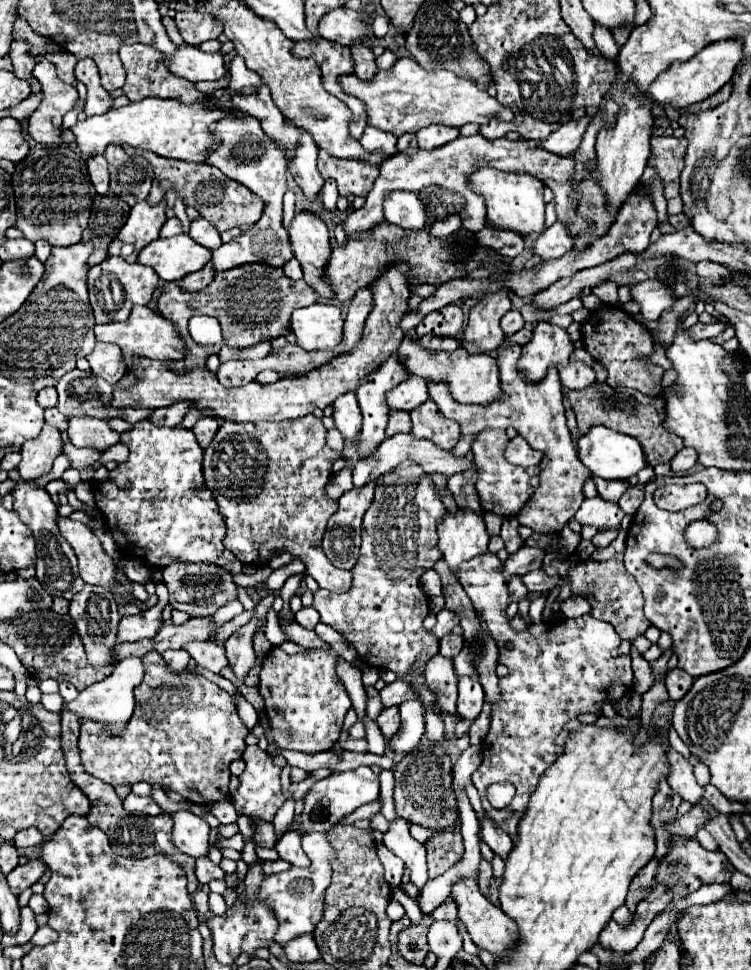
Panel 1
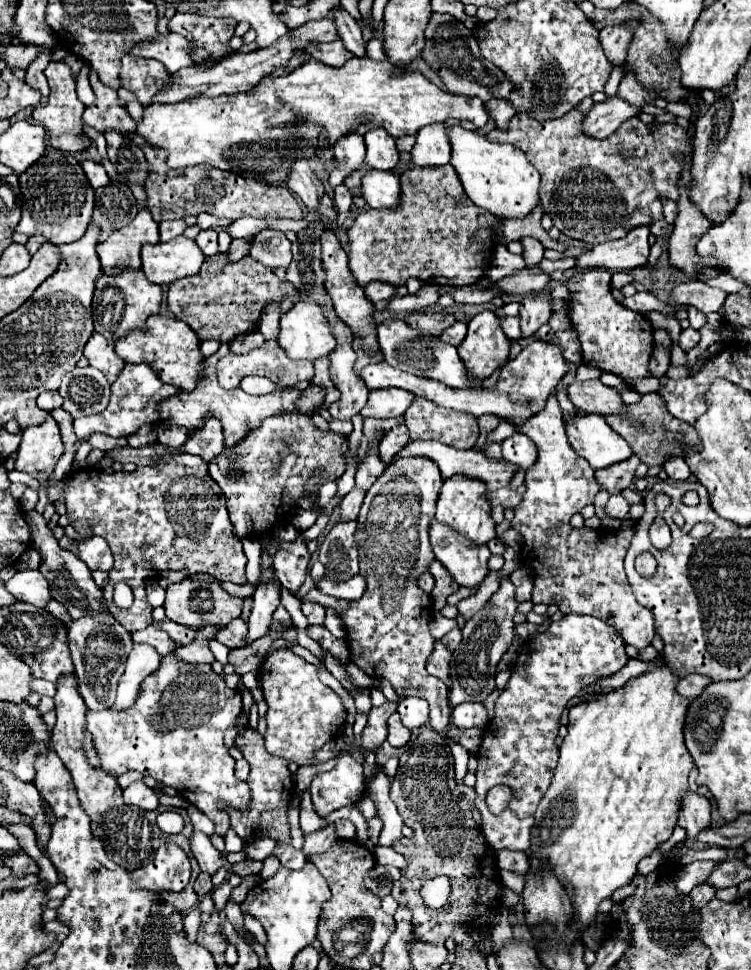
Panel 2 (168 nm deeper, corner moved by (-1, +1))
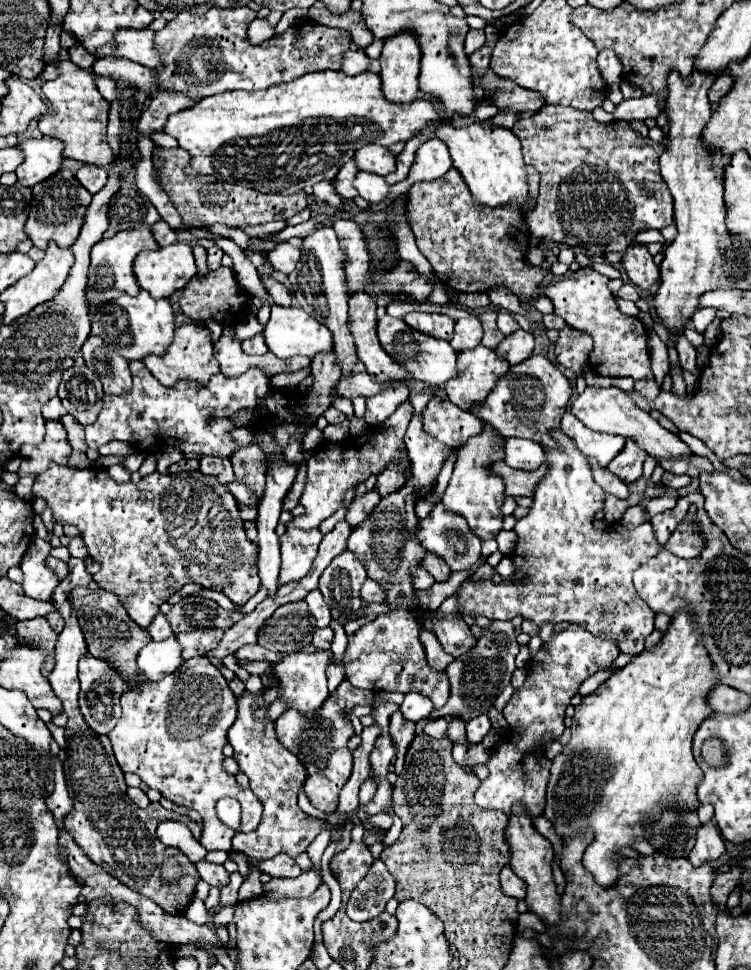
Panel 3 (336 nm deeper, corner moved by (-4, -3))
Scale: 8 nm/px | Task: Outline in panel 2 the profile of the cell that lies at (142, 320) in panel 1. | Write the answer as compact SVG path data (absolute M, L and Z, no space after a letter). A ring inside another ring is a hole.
M155 314L147 320L145 330L133 330L123 340L119 340L115 344L115 352L125 362L151 364L159 372L159 378L163 382L173 384L181 390L191 390L199 382L199 376L203 376L205 356L201 354L199 344L201 344L201 340L195 336L195 332L187 324L183 324L175 318L169 318L169 316Z

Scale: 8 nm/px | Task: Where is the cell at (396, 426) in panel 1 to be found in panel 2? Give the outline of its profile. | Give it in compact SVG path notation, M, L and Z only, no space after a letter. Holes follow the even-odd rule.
M401 424L401 426L395 426L393 430L389 430L381 444L379 444L379 456L381 460L389 466L393 462L393 456L395 452L399 452L399 448L403 448L403 444L409 442L409 432L407 432L407 426Z

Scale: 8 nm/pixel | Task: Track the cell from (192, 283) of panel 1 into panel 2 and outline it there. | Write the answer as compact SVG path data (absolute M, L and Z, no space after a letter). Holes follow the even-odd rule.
M249 236L249 238L241 238L241 240L233 240L229 252L223 254L223 256L227 256L231 262L237 262L237 260L241 260L243 256L249 254L249 246L251 246L251 242L253 242L253 236Z

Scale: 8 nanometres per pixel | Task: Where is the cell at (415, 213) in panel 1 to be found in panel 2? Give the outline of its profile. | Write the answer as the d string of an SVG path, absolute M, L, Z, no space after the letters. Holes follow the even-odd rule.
M369 170L361 180L361 196L371 208L395 208L401 196L399 178L393 172Z

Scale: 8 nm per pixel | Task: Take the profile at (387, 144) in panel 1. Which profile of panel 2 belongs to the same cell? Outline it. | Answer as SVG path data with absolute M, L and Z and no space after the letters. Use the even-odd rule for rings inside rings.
M375 128L365 134L367 156L365 164L377 170L393 170L399 162L399 152L395 148L395 138L387 136L383 128Z

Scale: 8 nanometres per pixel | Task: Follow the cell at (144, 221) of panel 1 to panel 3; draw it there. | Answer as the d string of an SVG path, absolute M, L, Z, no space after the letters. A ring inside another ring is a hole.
M142 224L138 228L132 230L124 230L114 234L108 240L100 240L98 244L94 244L92 248L92 264L90 264L90 290L88 290L88 300L90 300L90 308L94 310L98 304L118 298L120 294L130 294L130 296L138 296L140 286L134 274L134 260L142 250L158 250L158 242L154 240L154 234L150 230L150 226Z

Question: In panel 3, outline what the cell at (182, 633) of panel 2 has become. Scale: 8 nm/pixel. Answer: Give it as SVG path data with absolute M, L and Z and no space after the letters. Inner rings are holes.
M160 612L154 620L152 620L152 624L150 624L150 628L148 628L148 632L150 632L150 636L152 636L152 640L166 640L166 638L170 638L170 636L174 636L174 630L172 630L172 626L170 626L170 622L166 620L166 616Z

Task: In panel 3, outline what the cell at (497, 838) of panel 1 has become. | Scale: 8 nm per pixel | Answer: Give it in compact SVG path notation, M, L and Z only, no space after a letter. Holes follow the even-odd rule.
M504 866L502 872L500 872L500 884L504 888L504 894L512 896L512 898L524 898L526 896L526 884L522 878L518 878L514 872L512 872L512 866Z

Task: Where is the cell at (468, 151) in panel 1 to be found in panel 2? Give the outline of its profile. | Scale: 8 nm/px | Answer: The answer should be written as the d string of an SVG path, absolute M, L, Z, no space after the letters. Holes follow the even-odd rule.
M573 108L559 120L547 120L547 124L531 120L527 112L519 112L519 116L521 118L517 116L511 118L507 130L495 128L493 132L487 134L487 138L495 142L511 142L527 154L529 162L541 174L539 200L543 204L543 210L547 216L551 216L553 226L559 232L563 232L567 238L583 240L587 244L599 244L621 238L631 228L649 226L657 220L663 220L663 202L679 198L677 182L679 182L681 162L675 158L675 154L689 148L687 132L681 126L677 124L645 126L639 118L631 118L623 122L619 130L607 140L591 140L591 136L583 136L583 132L579 132L579 124L583 122L585 116L579 108ZM619 144L627 144L627 148L635 152L635 160L623 160L623 156L615 156L615 152L619 152Z

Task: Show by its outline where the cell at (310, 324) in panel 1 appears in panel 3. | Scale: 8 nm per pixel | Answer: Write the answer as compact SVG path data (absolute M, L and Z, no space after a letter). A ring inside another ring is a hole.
M272 306L272 314L270 314L270 320L264 328L264 338L266 338L266 344L270 348L272 354L276 354L278 358L290 358L290 356L308 356L308 358L314 358L318 352L332 352L332 336L330 336L330 330L320 324L314 316L310 316L308 312L304 312L302 308L282 308L282 306Z

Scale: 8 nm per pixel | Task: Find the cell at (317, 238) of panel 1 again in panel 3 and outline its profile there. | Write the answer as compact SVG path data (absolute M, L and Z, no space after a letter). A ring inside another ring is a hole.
M364 290L352 292L348 296L348 306L350 306L350 310L348 310L348 328L352 332L358 358L366 366L366 372L370 376L374 376L374 380L402 380L402 376L408 378L408 372L400 364L396 364L384 352L384 348L380 348L380 342L378 342L378 336L376 336L376 322L378 322L378 318L376 318L376 300L374 300L374 296L370 296Z

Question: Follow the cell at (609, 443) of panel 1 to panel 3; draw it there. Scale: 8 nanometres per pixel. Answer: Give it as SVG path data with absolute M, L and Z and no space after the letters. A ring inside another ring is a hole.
M570 412L562 416L560 428L574 440L574 444L586 458L596 458L602 468L606 468L624 450L626 444L624 436L594 432L586 428L582 422L578 422Z

